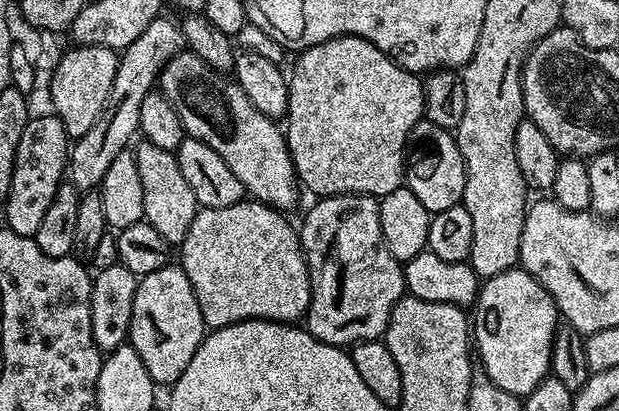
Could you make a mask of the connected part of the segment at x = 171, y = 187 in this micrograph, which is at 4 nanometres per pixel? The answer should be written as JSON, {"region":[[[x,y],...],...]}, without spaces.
{"region":[[[146,139],[140,142],[139,146],[134,146],[133,152],[139,161],[139,174],[145,195],[145,207],[143,208],[145,221],[156,228],[158,234],[163,236],[171,247],[182,246],[197,212],[193,187],[189,187],[185,175],[181,173],[181,167],[172,150],[157,147]]]}

